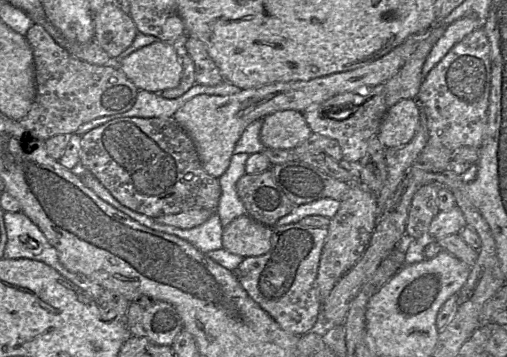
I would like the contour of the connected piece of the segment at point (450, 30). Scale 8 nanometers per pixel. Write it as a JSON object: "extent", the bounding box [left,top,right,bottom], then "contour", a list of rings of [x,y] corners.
{"extent":[422,17,483,77],"contour":[[[473,17],[456,20],[445,27],[445,31],[428,54],[422,68],[425,77],[430,70],[448,53],[448,51],[466,35],[483,25],[482,21]]]}

